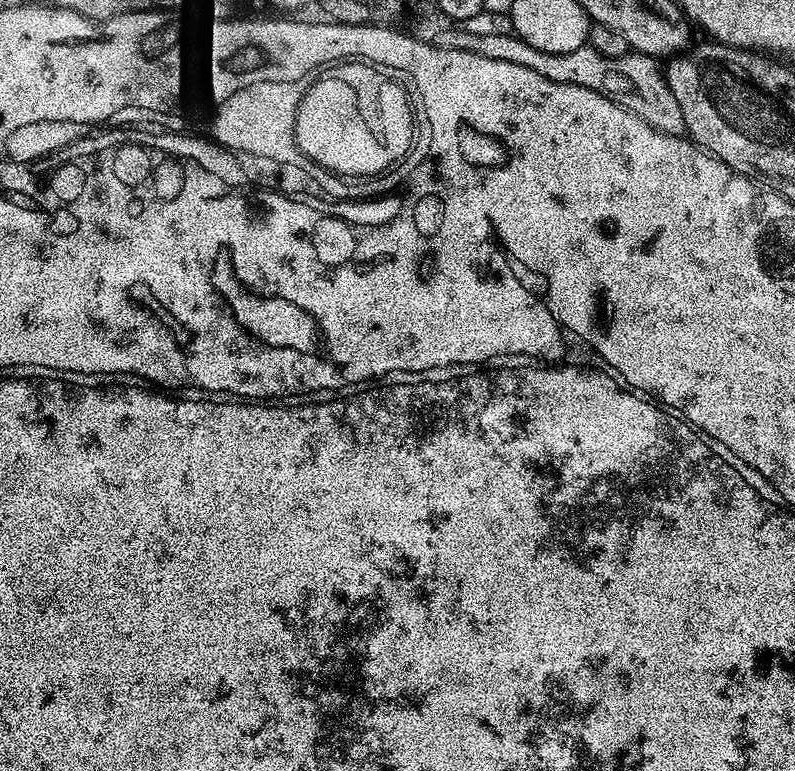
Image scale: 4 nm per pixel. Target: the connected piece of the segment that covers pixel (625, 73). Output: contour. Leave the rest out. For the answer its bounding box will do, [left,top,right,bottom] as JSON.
[435,26,686,136]

